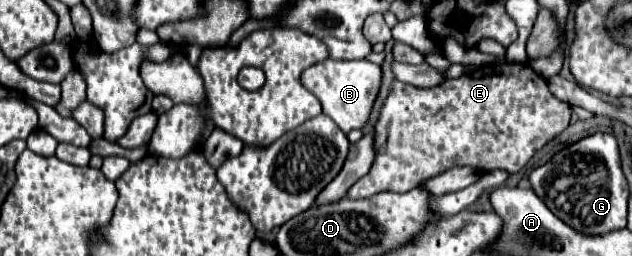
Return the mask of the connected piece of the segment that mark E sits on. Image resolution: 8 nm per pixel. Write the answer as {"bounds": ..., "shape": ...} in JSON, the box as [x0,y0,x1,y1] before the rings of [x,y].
{"bounds":[349,64,571,198],"shape":[[[489,64],[467,72],[467,76],[453,78],[435,88],[415,88],[395,82],[393,92],[385,100],[379,122],[375,126],[375,160],[371,170],[349,188],[349,198],[369,198],[377,192],[407,192],[419,188],[425,180],[431,180],[449,168],[471,166],[479,172],[493,168],[505,168],[507,172],[519,172],[529,158],[551,138],[561,134],[571,120],[567,102],[557,100],[545,80],[535,74],[527,64]]]}

